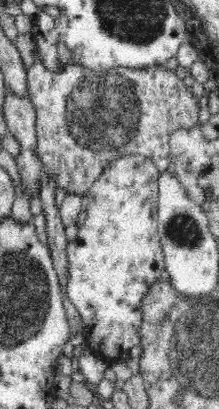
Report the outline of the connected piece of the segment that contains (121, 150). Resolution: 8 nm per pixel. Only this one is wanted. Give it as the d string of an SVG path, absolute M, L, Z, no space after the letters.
M65 49L58 54L61 65L56 71L48 70L40 57L27 70L28 97L36 110L36 145L32 152L41 163L42 188L48 183L56 183L57 189L65 189L68 194L85 195L111 161L136 154L150 158L160 173L166 172L171 162L171 133L190 129L198 123L199 99L194 97L191 88L164 67L136 70L113 68L92 72L92 69L80 66L72 53Z

